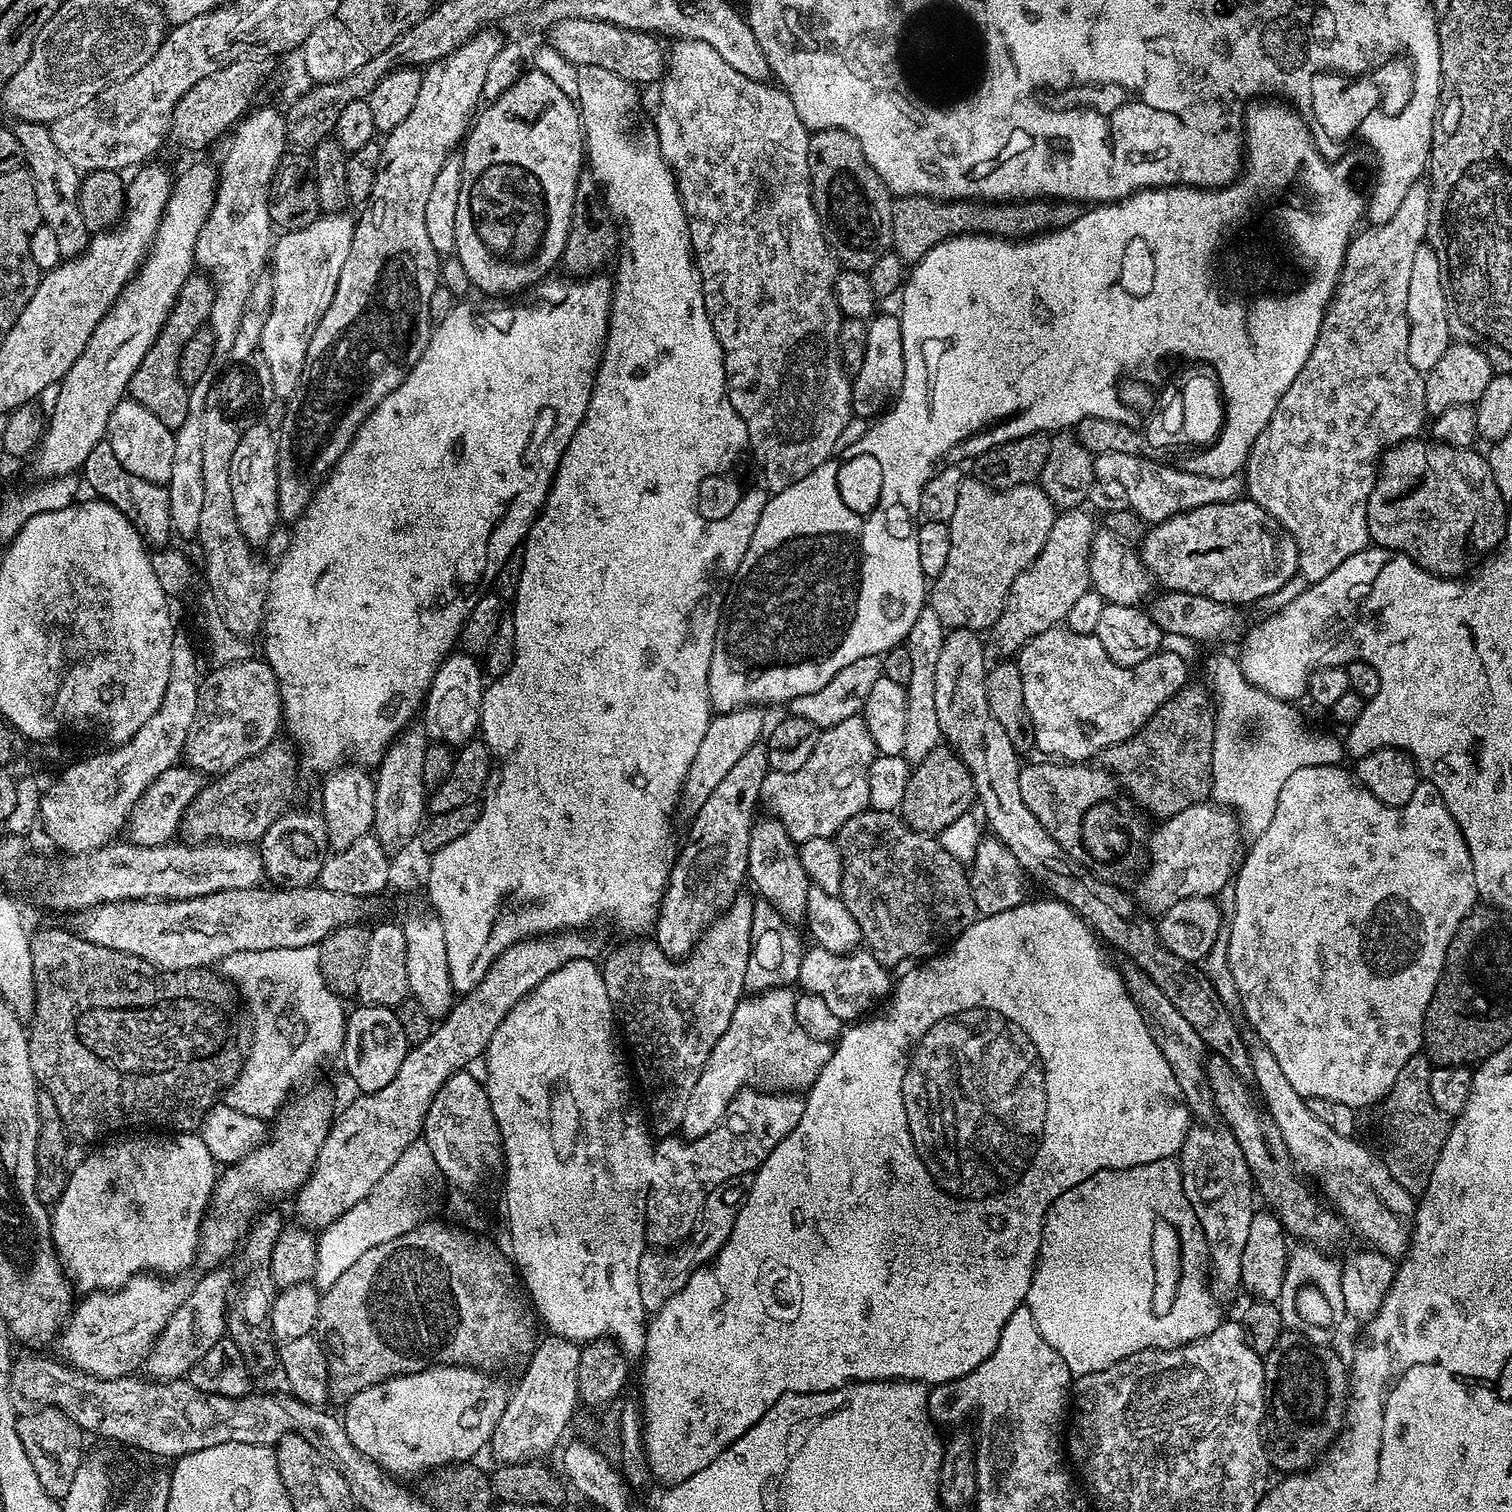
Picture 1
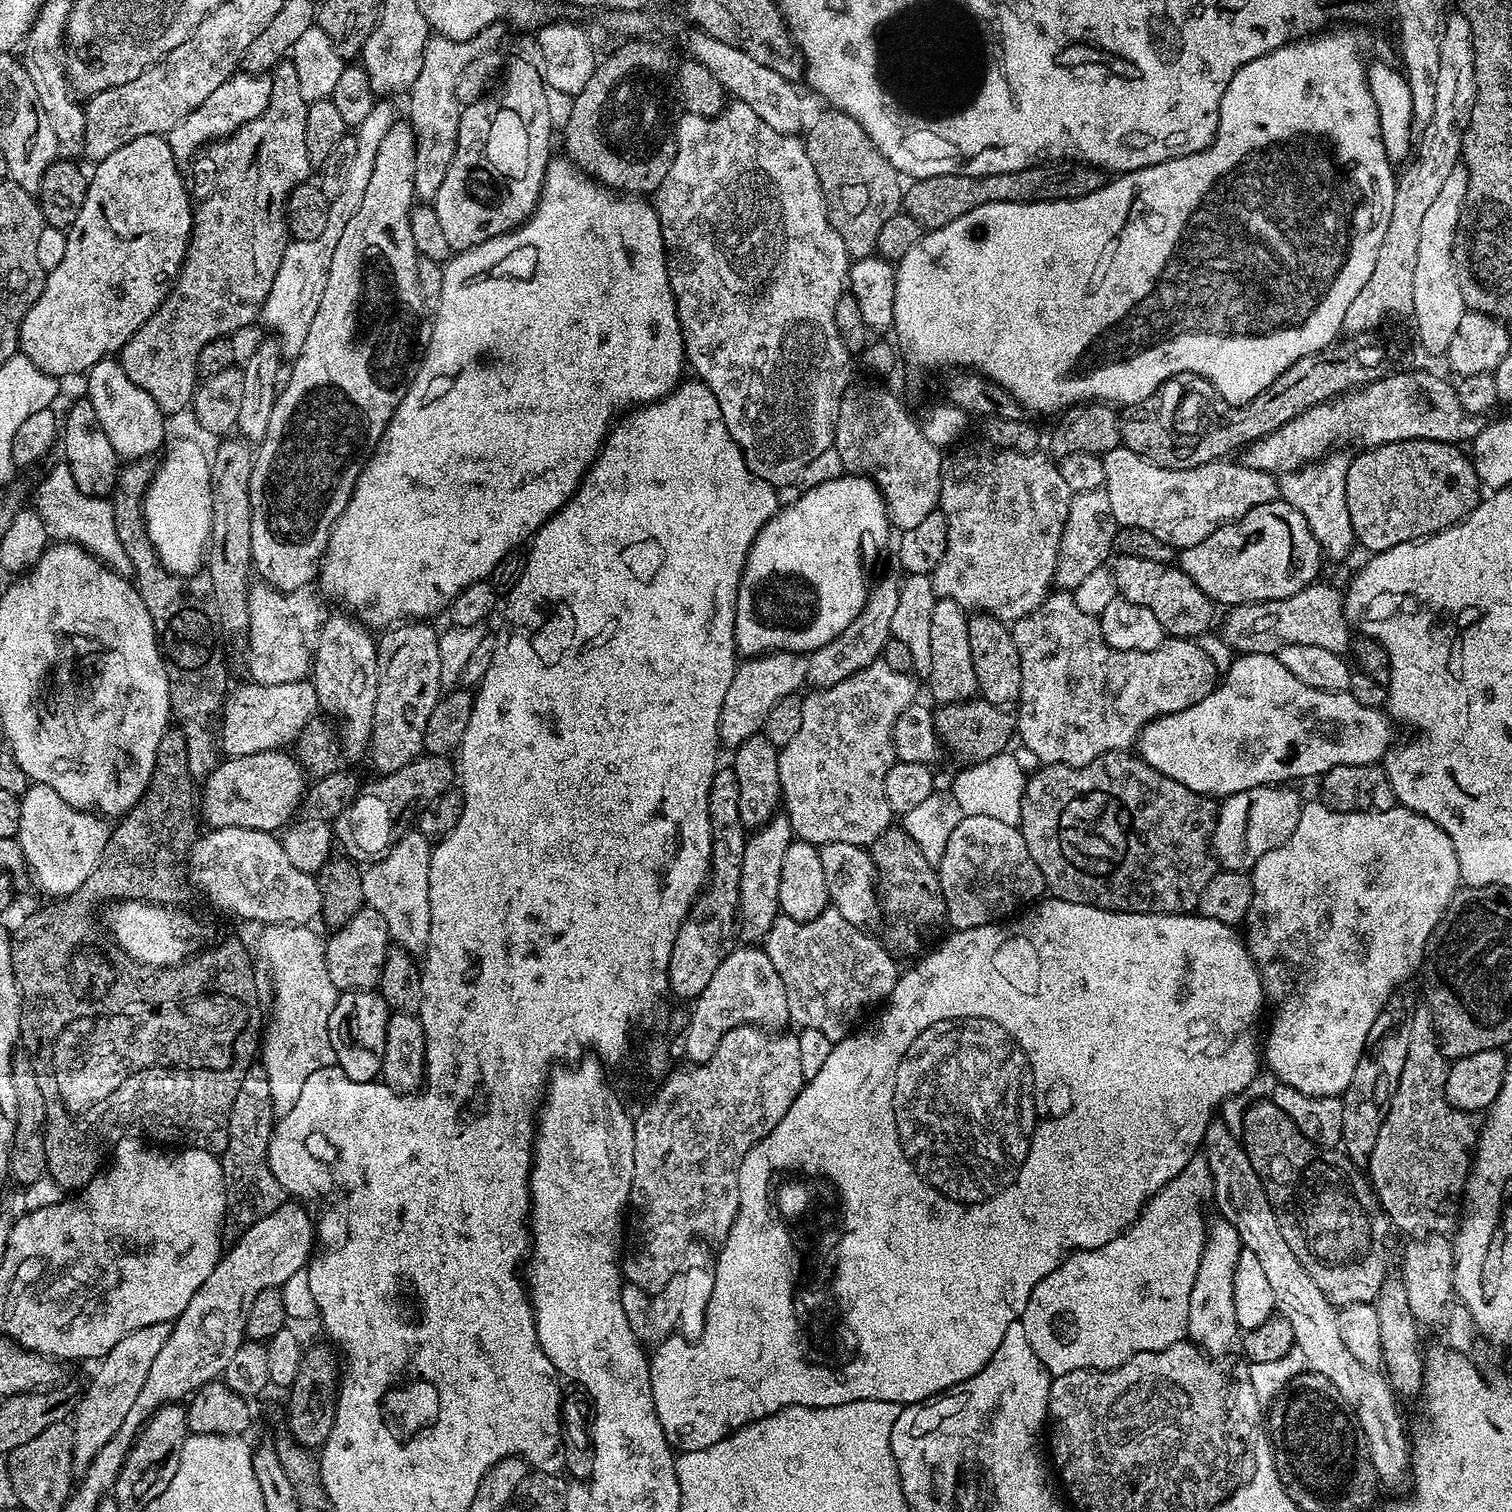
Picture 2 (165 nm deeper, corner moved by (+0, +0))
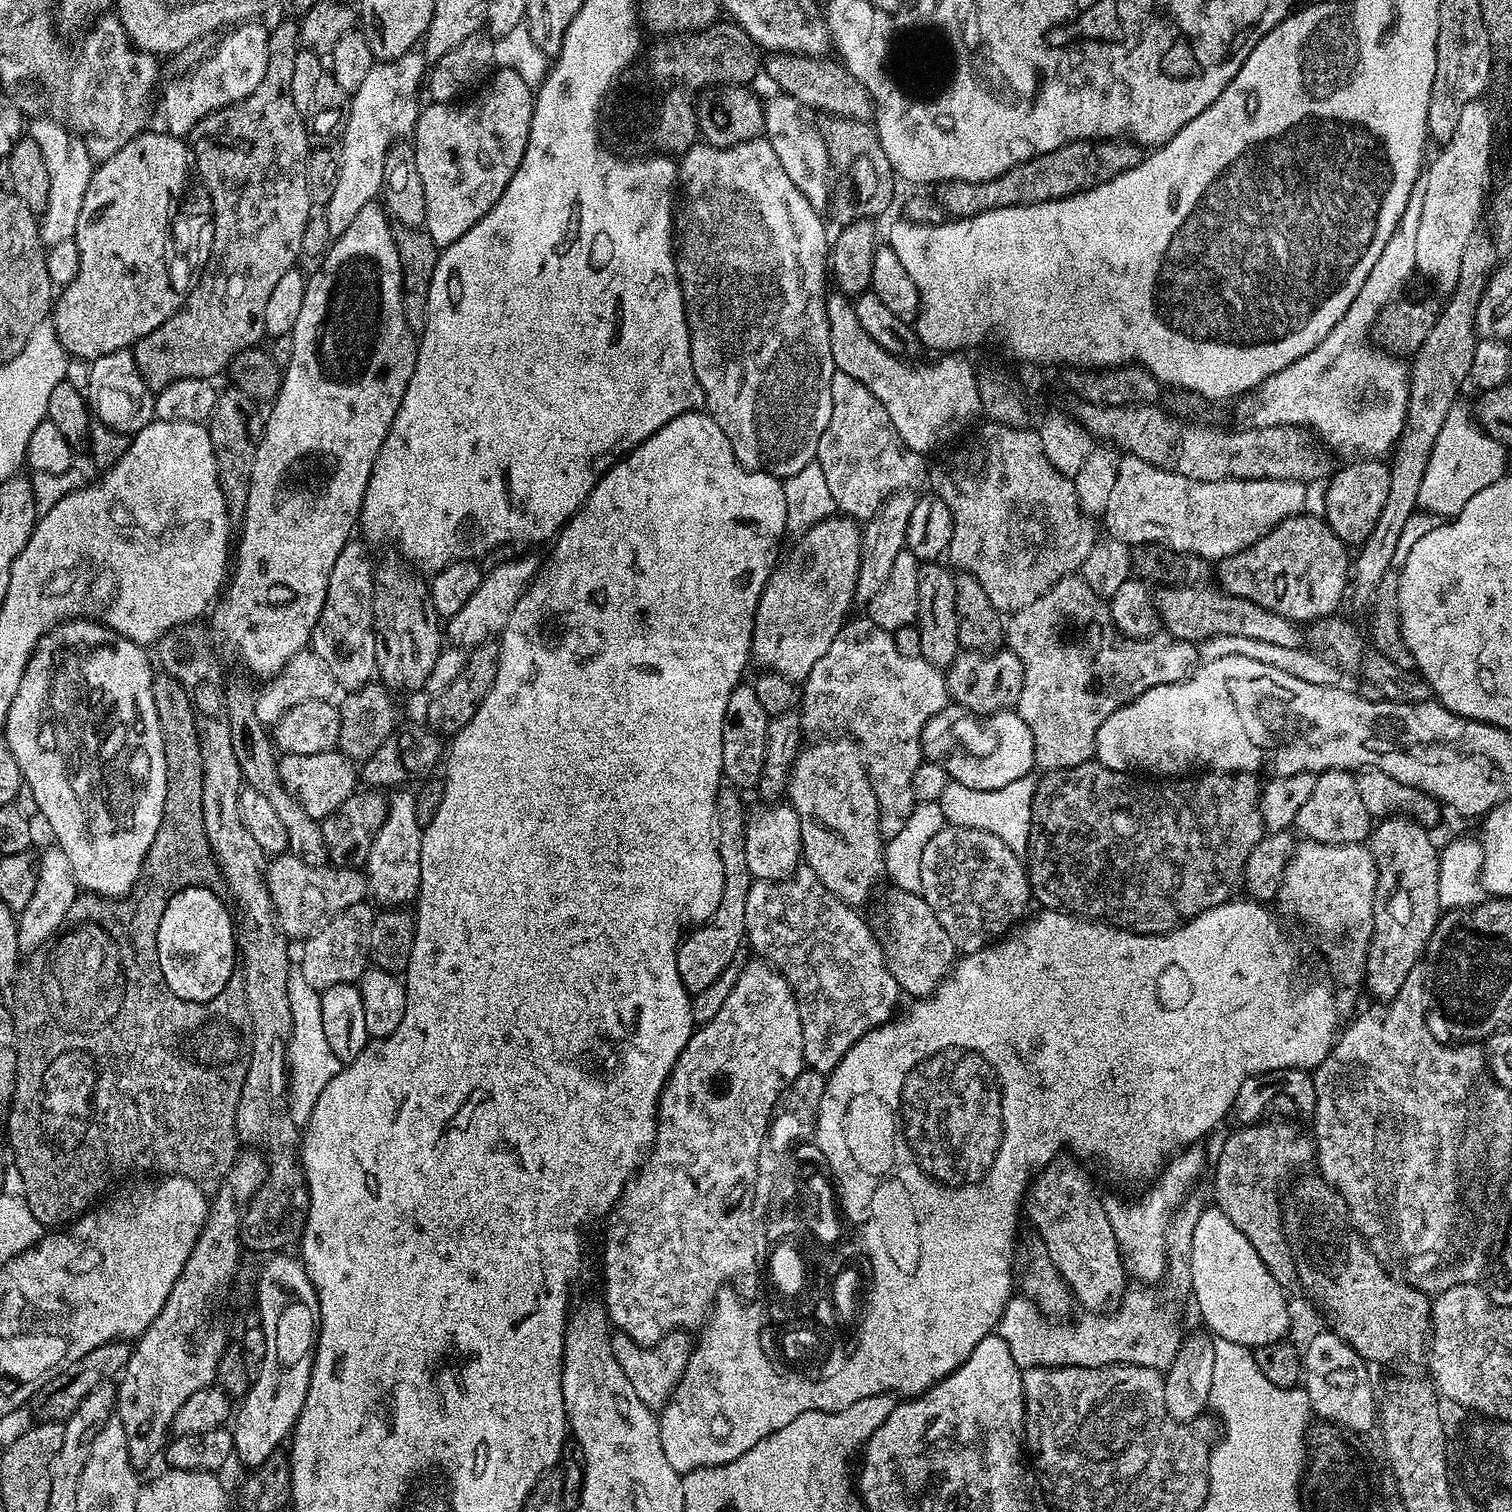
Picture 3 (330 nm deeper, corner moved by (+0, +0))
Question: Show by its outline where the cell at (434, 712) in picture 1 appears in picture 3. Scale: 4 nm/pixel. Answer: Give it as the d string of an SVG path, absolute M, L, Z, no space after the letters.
M520 556L517 560L508 560L500 564L492 573L481 579L478 590L470 597L470 602L458 610L458 614L450 617L446 624L446 636L453 645L460 649L471 650L478 644L485 644L497 634L504 631L506 622L522 594L527 590L528 585L538 575L538 564L532 556Z

